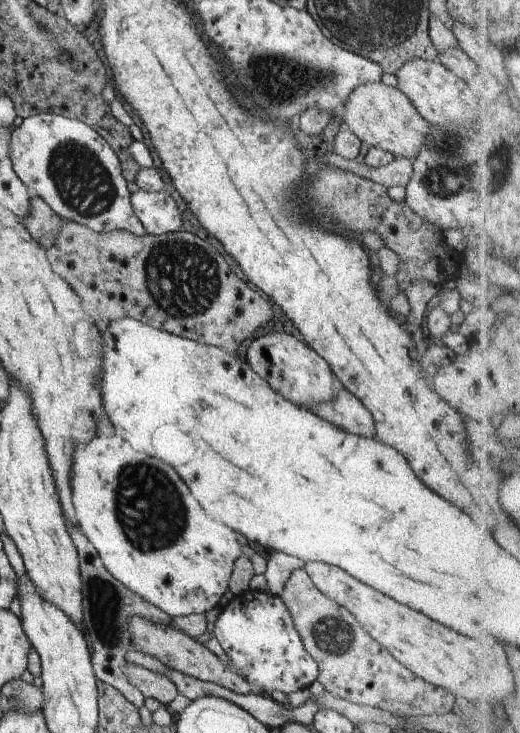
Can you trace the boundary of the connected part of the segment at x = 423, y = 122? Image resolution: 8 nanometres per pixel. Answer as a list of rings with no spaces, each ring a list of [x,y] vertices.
[[[370,82],[354,88],[340,111],[343,127],[350,129],[366,147],[382,148],[395,157],[414,159],[430,134],[431,124],[398,87]]]

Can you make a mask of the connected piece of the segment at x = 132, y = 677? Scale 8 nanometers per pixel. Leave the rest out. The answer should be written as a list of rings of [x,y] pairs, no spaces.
[[[126,664],[124,670],[128,682],[138,688],[145,697],[159,700],[162,706],[167,706],[178,696],[176,685],[164,673],[153,672],[141,665]]]

